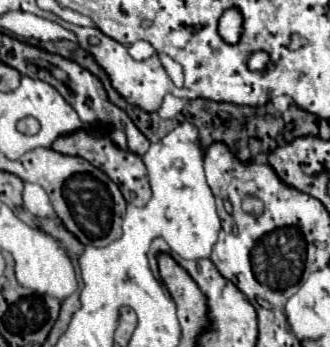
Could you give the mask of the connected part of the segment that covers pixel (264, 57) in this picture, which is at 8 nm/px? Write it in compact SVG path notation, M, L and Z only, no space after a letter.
M252 52L250 60L248 60L248 68L250 70L264 70L268 60L270 60L270 56L266 52Z

